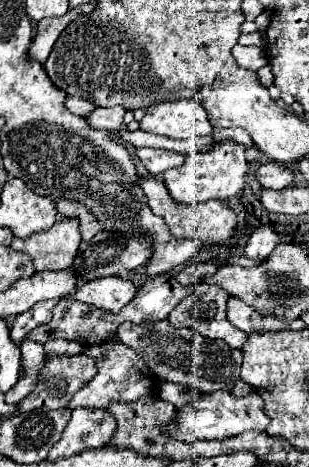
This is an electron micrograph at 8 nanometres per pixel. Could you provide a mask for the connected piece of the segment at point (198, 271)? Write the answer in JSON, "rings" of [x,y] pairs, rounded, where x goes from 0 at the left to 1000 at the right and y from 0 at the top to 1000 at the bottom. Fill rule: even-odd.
{"rings":[[[641,561],[641,565],[615,565],[615,570],[602,570],[589,582],[576,582],[576,587],[570,587],[570,600],[576,600],[589,612],[621,612],[621,608],[647,604],[660,591],[693,587],[699,578],[706,578],[699,565]]]}

